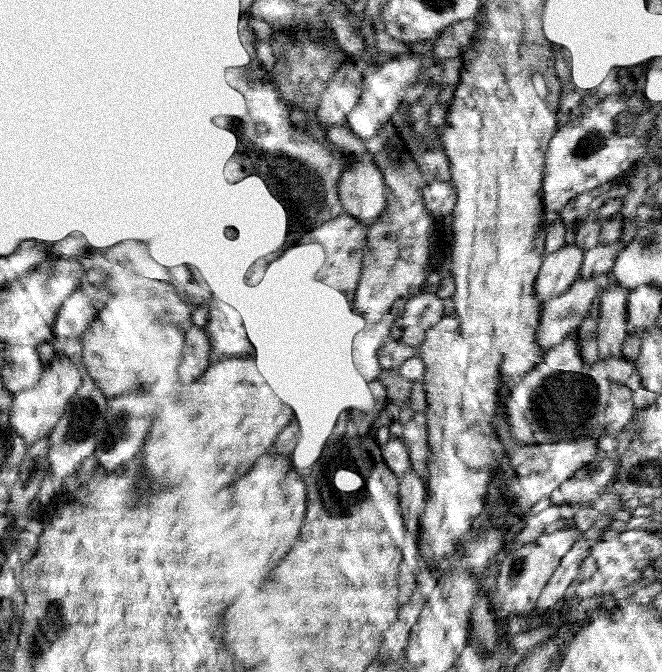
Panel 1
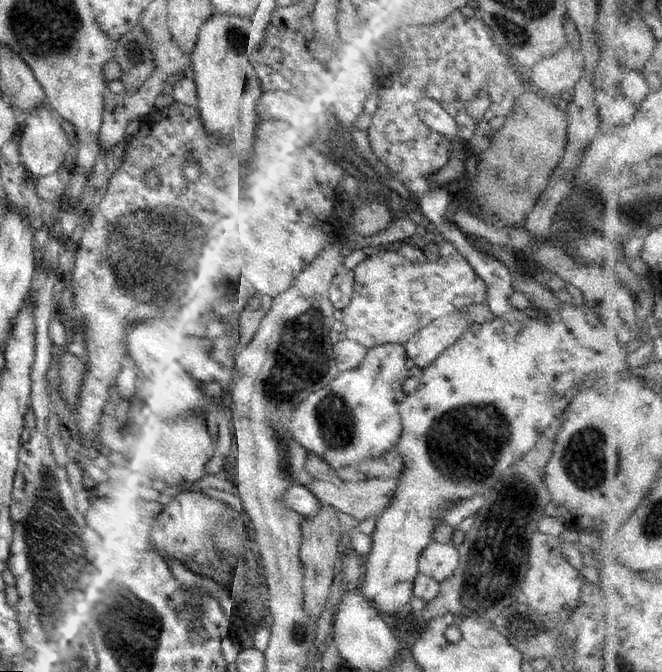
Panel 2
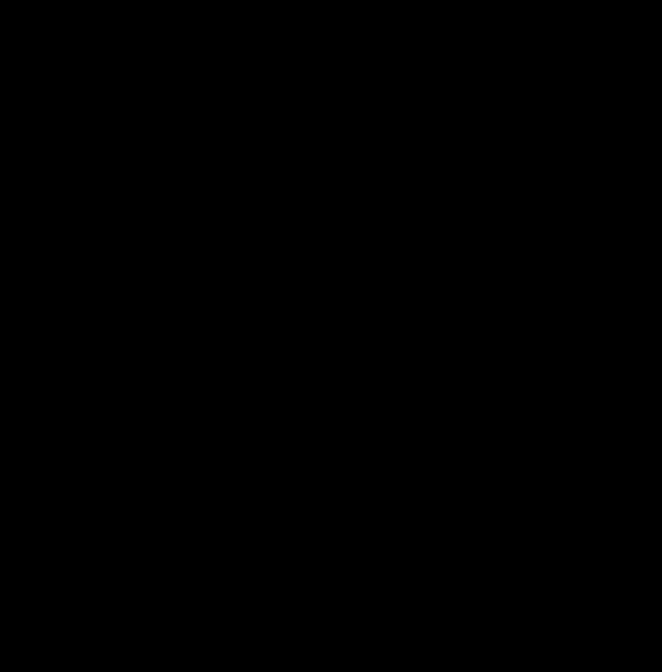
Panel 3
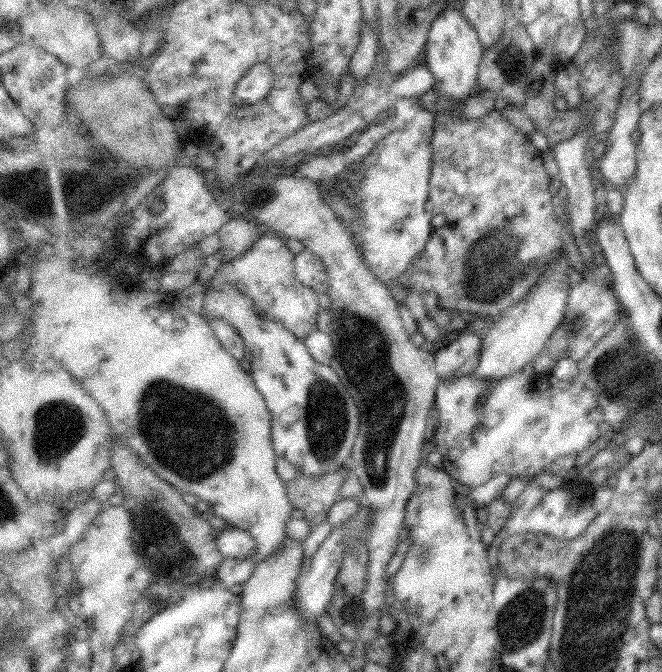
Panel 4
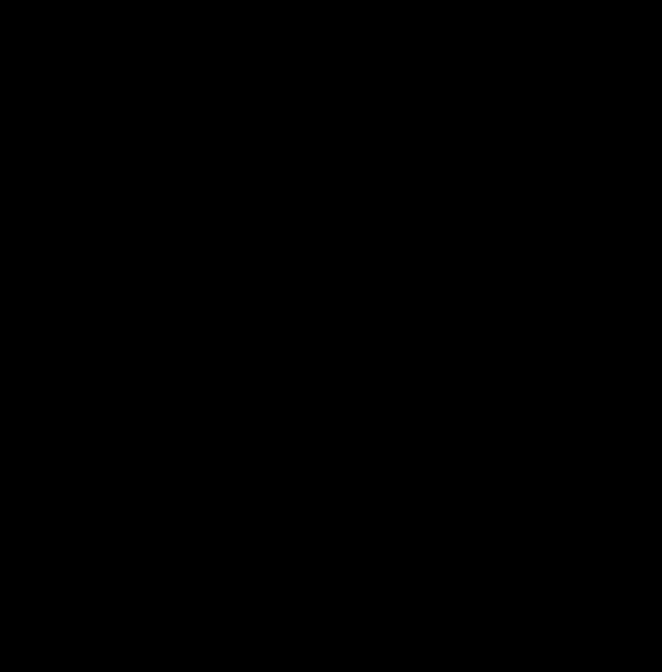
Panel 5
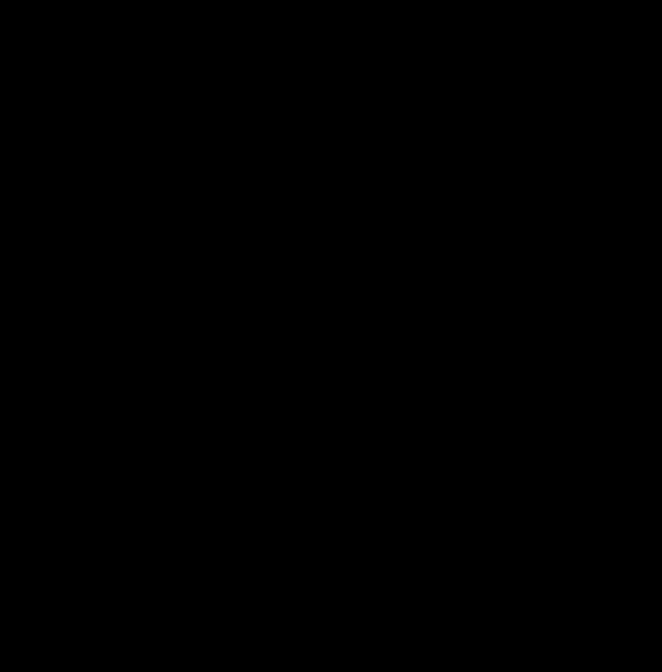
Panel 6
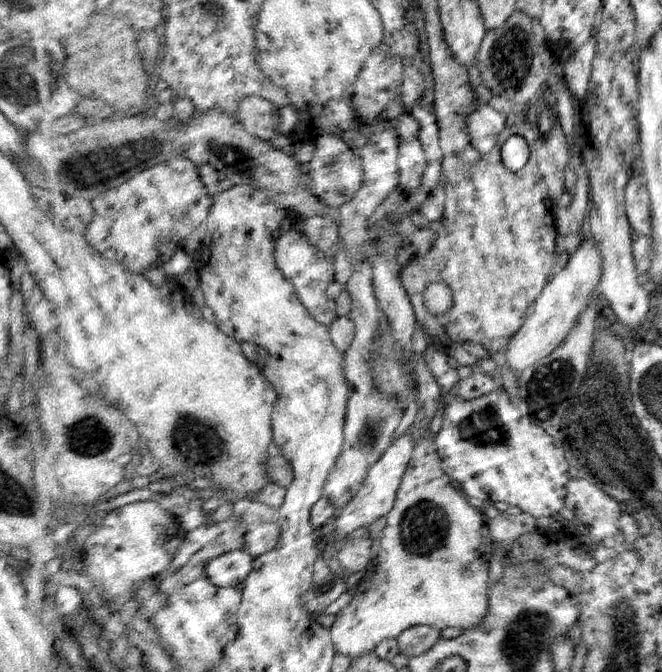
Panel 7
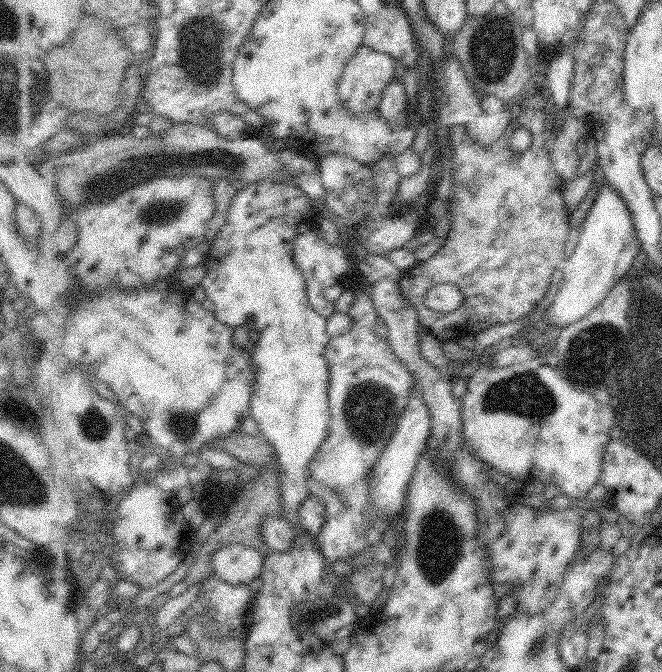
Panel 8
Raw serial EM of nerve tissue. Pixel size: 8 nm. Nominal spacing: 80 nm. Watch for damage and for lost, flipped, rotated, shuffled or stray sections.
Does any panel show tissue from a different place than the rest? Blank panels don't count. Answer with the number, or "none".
1

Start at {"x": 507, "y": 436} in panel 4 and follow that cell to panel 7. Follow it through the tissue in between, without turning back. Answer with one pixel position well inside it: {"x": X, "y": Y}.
{"x": 498, "y": 456}

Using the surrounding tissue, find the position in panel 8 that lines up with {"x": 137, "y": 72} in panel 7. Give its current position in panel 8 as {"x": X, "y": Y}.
{"x": 119, "y": 96}

